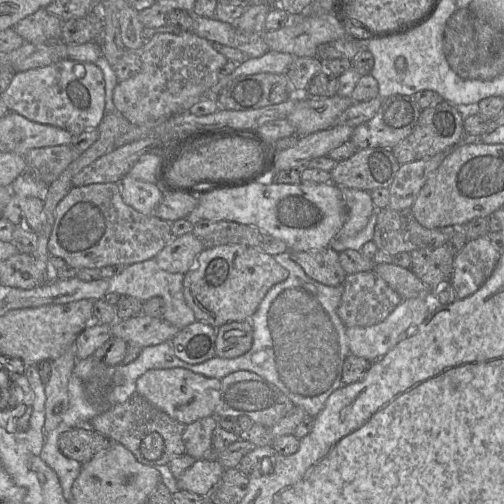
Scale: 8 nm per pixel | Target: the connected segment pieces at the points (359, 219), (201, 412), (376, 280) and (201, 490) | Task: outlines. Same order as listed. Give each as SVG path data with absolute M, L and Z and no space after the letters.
M340 187L340 190L347 208L347 218L336 238L347 239L364 229L376 207L369 191L350 187Z
M184 368L148 370L136 382L137 395L184 425L213 416L220 399L220 390L221 380Z
M375 271L347 274L337 314L347 327L370 327L385 320L402 302L402 297Z
M199 459L177 479L177 485L180 490L207 497L225 470L216 460Z

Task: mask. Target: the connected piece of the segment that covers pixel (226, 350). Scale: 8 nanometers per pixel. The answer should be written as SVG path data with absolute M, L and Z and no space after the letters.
M250 321L230 322L217 328L215 356L237 358L246 354L253 345L253 328Z

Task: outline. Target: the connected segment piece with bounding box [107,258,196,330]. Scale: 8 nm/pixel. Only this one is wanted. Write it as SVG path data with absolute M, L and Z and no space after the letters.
M155 258L125 266L122 271L109 278L107 293L120 296L132 296L145 302L154 297L160 297L164 303L162 318L178 329L196 322L193 310L187 305L183 292L184 274L169 273L162 270Z

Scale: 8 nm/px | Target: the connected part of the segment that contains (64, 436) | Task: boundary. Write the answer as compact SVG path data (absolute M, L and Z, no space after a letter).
M77 425L61 433L58 439L58 447L66 457L83 464L106 449L111 442L113 441L98 433L89 425Z

